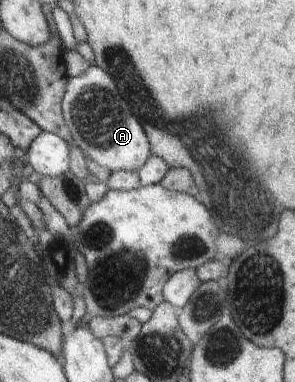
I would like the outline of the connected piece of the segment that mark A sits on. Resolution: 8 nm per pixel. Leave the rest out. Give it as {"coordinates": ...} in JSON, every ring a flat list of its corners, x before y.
{"coordinates":[[92,65,80,76,70,77,63,109,65,110,65,123,73,136,74,145,85,154,87,159,95,160,100,166,109,168,110,172,137,171,152,155,144,127,130,110,126,100,122,102,122,94,118,94,118,88,112,76,98,65]]}

